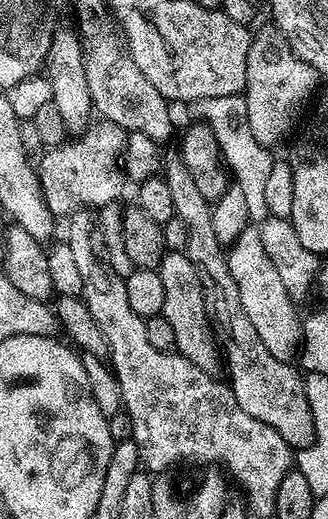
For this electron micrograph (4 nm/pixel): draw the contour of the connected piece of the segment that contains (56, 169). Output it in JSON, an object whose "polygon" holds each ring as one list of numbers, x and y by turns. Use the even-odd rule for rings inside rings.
{"polygon":[[99,118,86,132,74,139,77,141,72,145,70,142,64,142,58,148,48,148,44,151,43,157,37,162,39,185,49,210,56,218,66,217,69,210,78,206,98,209,101,204,99,187,107,188,110,184,124,183,121,161,123,147,127,144,127,134,127,129,117,126,117,122]]}

